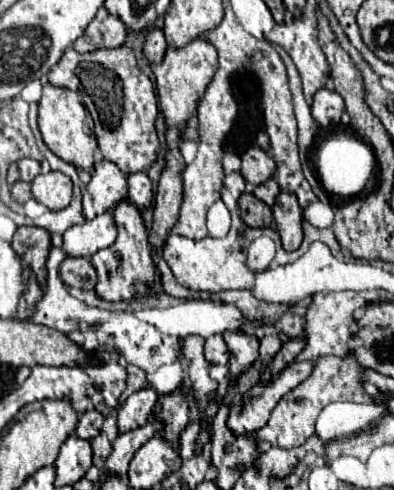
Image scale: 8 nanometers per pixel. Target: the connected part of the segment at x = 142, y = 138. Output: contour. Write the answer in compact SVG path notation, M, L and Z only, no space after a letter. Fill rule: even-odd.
M123 45L117 49L98 49L85 54L67 49L61 61L47 73L47 79L51 85L77 91L83 97L83 103L95 121L95 137L97 137L101 155L107 161L115 163L123 173L131 175L131 173L147 171L157 161L157 153L161 149L161 143L155 131L157 97L149 77L139 71L135 55L129 47ZM81 60L90 60L94 63L81 63ZM75 67L77 67L77 75L75 75Z

